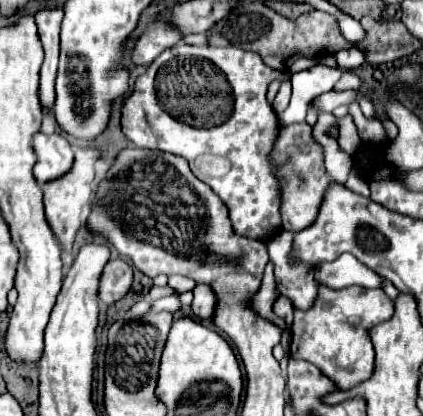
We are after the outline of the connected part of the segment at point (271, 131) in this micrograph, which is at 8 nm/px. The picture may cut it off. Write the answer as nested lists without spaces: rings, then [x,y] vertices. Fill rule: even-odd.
[[[174,45],[166,49],[146,67],[130,97],[122,103],[122,129],[124,135],[136,145],[146,149],[162,149],[188,159],[192,173],[208,183],[230,211],[234,231],[244,237],[266,241],[280,229],[280,185],[272,173],[268,155],[278,135],[278,119],[266,103],[266,89],[274,79],[286,81],[288,73],[278,73],[262,63],[258,53],[246,53],[238,47],[190,47]]]

